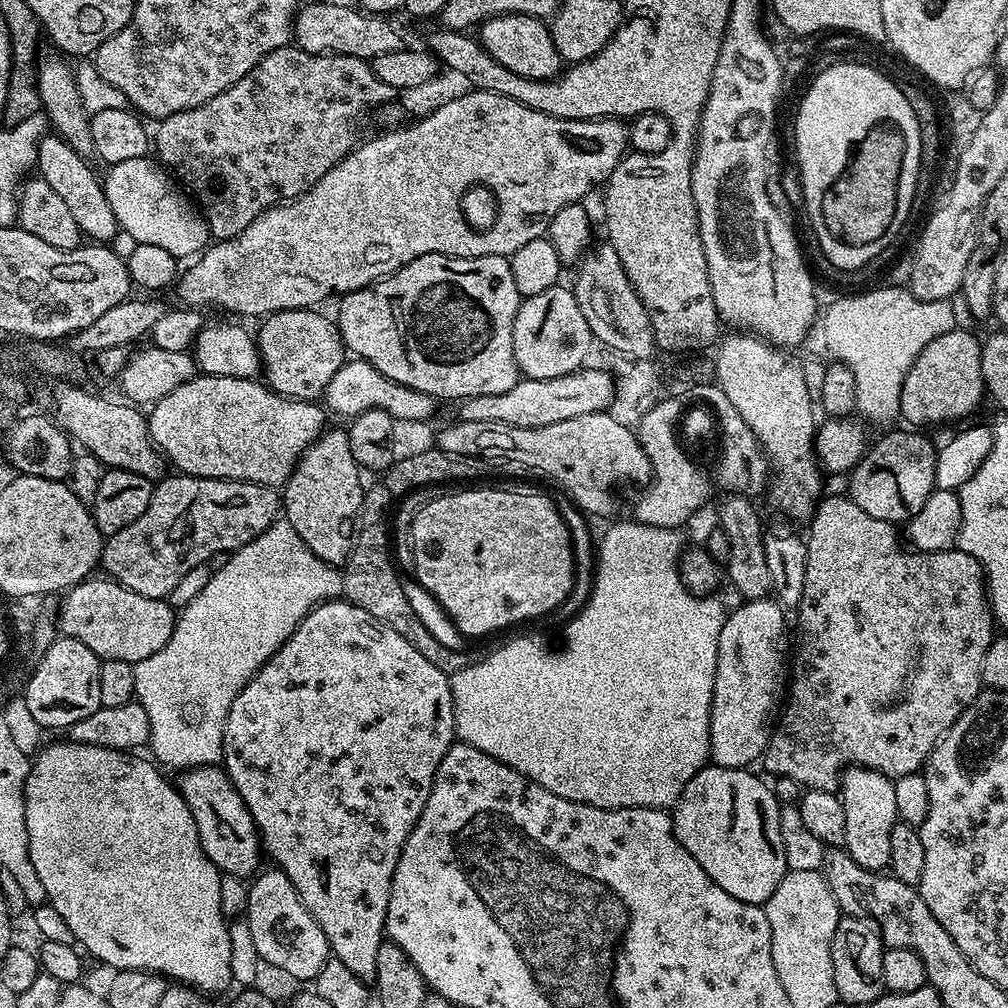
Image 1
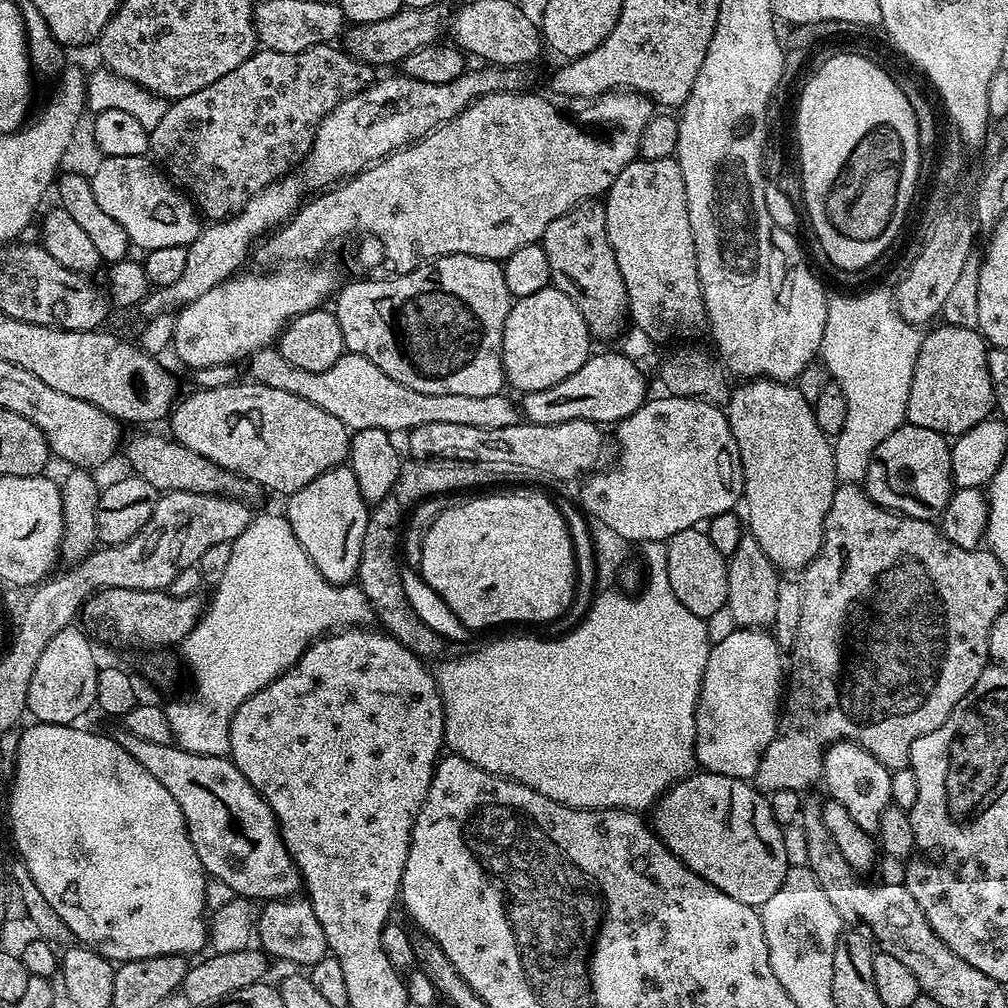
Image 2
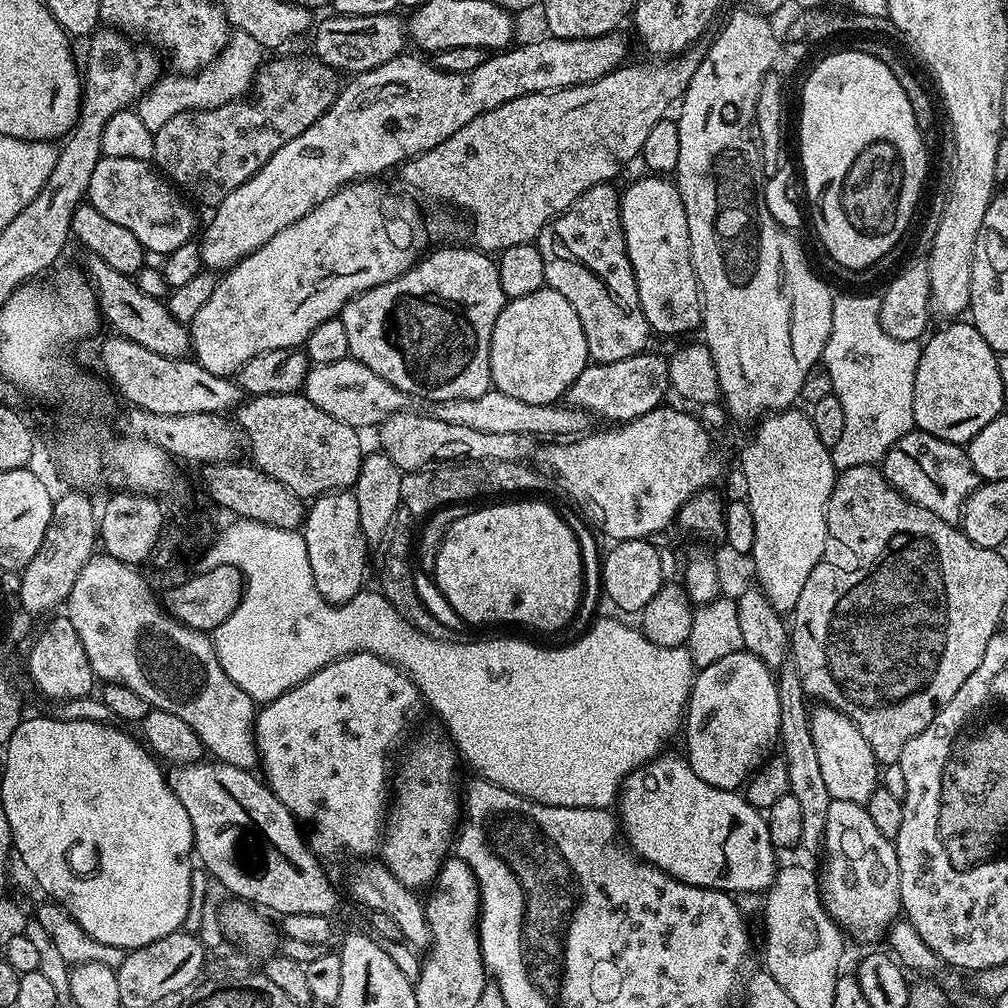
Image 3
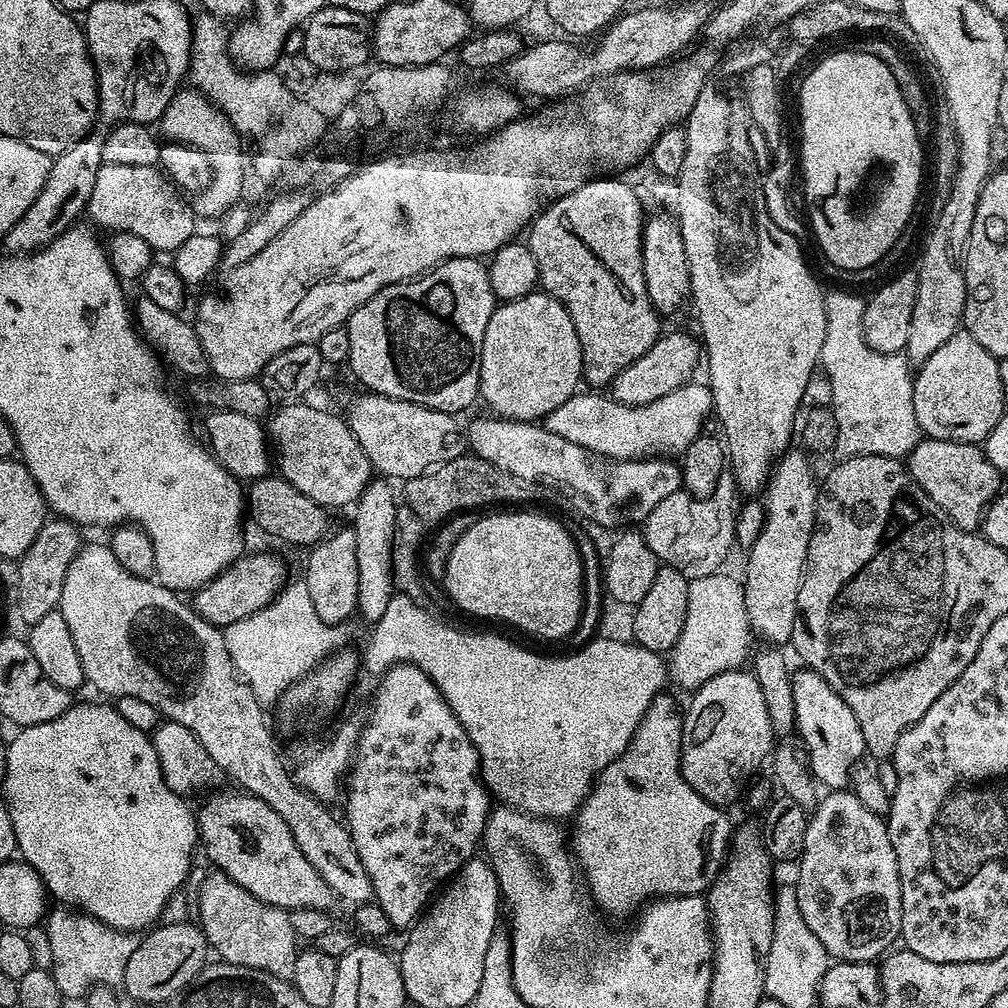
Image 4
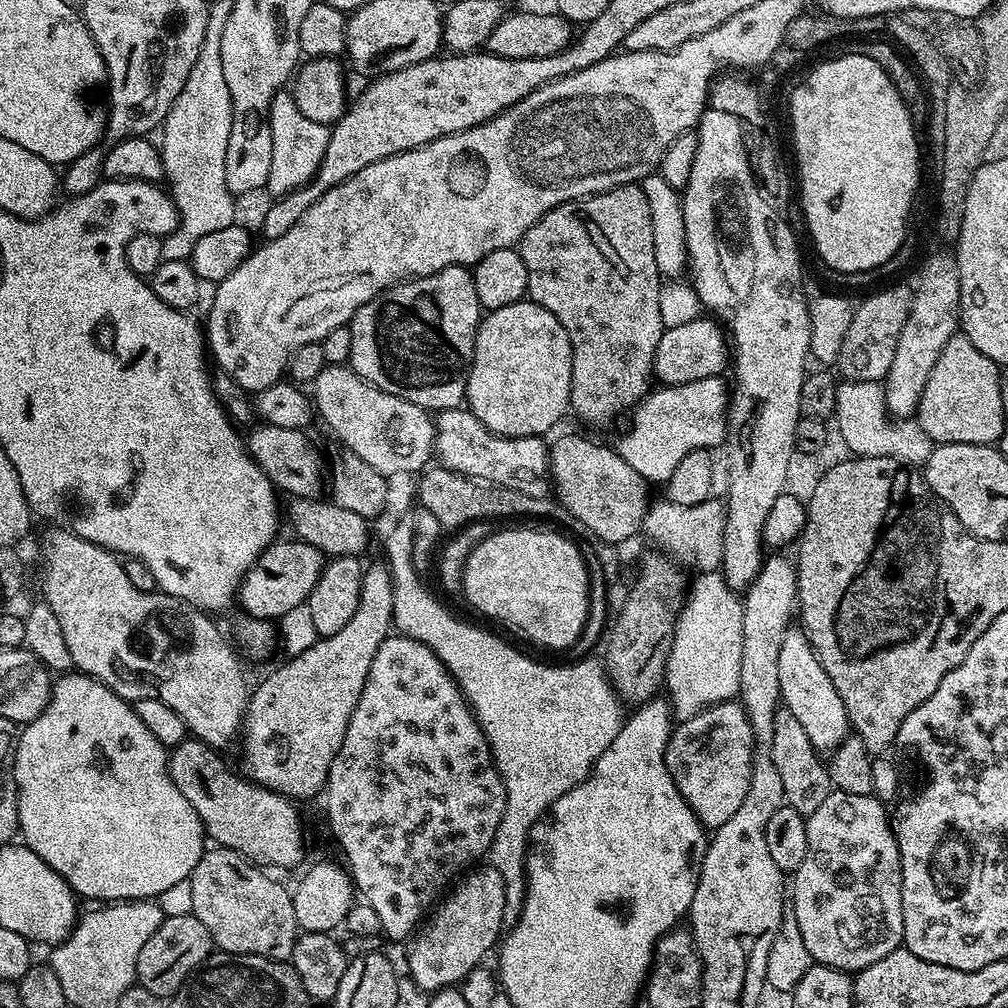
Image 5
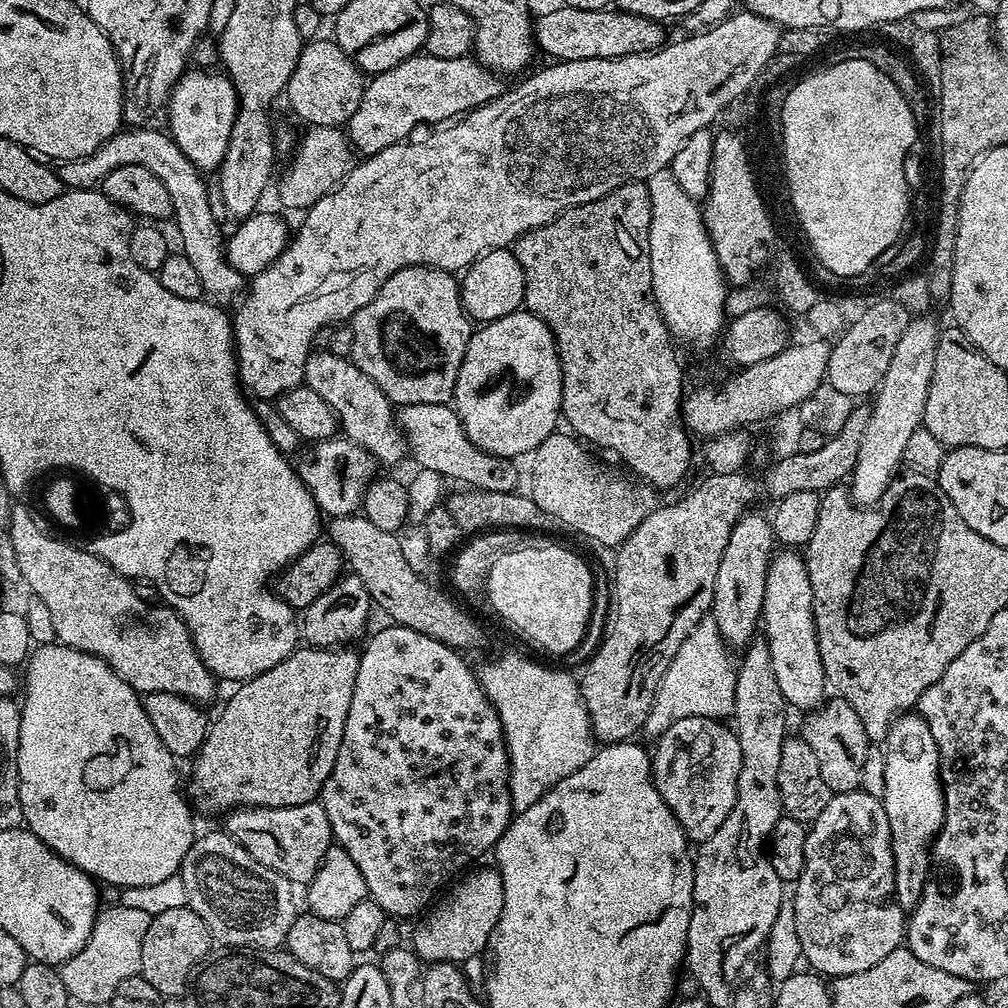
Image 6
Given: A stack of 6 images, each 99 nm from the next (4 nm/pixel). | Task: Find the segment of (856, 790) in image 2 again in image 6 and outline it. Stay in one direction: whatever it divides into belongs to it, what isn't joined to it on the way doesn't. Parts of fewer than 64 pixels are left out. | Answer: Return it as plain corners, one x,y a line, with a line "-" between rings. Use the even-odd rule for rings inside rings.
792,550
780,551
773,555
768,566
762,636
770,646
770,662
774,662
774,678
778,678
778,690
782,690
784,703
793,709
811,710
824,703
826,681
822,658
818,654
810,574
803,555

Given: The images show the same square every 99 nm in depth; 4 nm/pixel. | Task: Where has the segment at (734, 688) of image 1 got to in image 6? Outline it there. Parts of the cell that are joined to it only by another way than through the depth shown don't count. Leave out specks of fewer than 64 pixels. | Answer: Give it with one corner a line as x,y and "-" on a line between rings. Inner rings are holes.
695,716
674,722
670,730
655,741
652,757
652,780
666,806
678,818
689,841
709,840
726,822
738,794
738,774
742,770
742,746
727,723

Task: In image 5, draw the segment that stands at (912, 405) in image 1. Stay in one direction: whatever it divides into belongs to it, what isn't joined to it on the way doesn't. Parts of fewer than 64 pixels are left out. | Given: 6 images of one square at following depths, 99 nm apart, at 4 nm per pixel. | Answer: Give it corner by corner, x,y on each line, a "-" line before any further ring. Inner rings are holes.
957,334
946,342
942,354
938,354
938,362
934,362
934,370
930,370
930,382
926,382
926,390
920,395
920,405
915,410
914,419
926,430
926,434
936,444
991,444
1000,439
1006,426
1006,410
1002,406
1002,390
1000,389
1001,369
970,338

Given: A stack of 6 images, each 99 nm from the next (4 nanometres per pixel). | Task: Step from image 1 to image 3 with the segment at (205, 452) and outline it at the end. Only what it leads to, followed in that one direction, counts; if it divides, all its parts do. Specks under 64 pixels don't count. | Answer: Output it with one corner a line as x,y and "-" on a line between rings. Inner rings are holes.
291,392
245,399
235,409
234,420
246,441
246,448
252,451
251,463
270,474
270,478
282,482
282,486
299,496
301,501
308,502
326,492
348,490
355,485
366,455
366,448
360,445
361,433
346,426
346,422
338,422
338,418
330,418
326,410
318,410
318,406
314,406
314,402
307,400
303,394

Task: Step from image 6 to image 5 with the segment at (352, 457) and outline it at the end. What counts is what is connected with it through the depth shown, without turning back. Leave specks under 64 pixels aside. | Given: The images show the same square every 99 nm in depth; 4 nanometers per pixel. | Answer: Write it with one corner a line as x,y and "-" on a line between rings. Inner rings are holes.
260,422
247,433
249,436
246,436
248,453
254,458
257,466
264,471
266,478
270,478
273,488
281,493
289,492
287,494
289,497
301,500
315,500
323,497
326,492
326,460
324,464
323,454
312,445
308,434
304,430
286,430
286,426
274,426

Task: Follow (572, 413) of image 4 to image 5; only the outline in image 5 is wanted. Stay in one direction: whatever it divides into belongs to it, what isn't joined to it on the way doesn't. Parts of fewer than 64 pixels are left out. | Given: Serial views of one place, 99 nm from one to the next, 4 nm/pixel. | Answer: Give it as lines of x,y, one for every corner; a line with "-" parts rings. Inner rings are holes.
723,375
698,378
698,382
670,384
649,391
632,409
628,429
614,442
616,452
649,485
667,482
682,458
699,448
716,450
726,439
729,385

